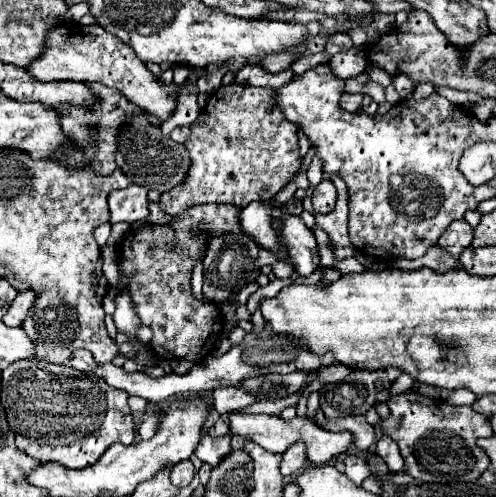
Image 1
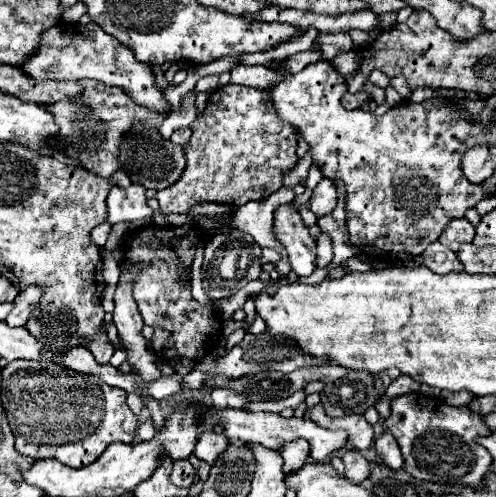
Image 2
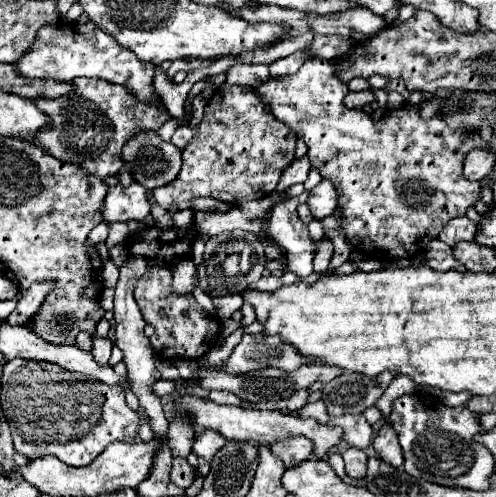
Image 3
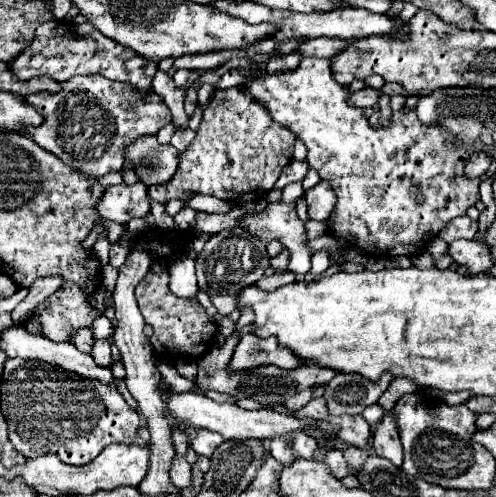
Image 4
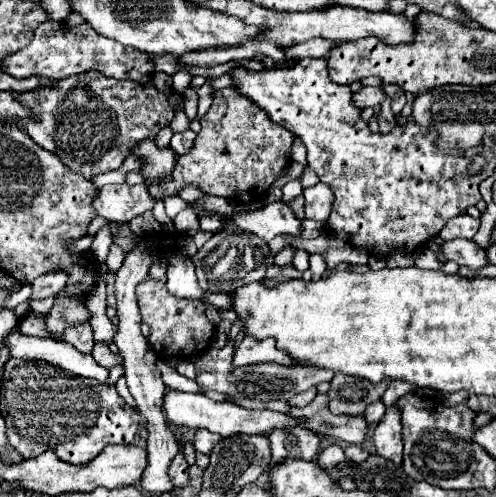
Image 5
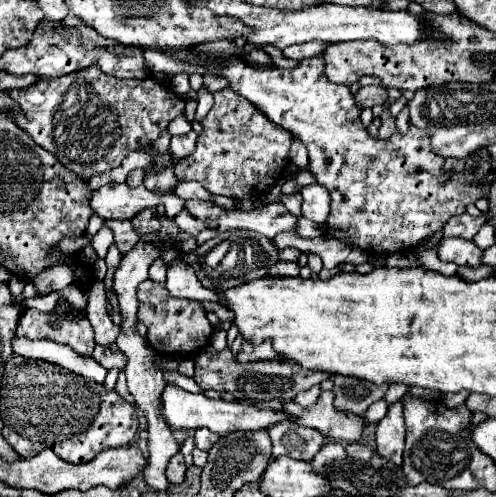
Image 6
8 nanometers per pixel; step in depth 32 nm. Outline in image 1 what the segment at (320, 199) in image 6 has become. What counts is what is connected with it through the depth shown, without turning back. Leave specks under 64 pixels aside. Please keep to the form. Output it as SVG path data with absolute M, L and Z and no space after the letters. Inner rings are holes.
M324 178L312 192L312 202L314 202L314 212L318 214L328 214L334 210L336 204L336 186L332 184L332 180Z

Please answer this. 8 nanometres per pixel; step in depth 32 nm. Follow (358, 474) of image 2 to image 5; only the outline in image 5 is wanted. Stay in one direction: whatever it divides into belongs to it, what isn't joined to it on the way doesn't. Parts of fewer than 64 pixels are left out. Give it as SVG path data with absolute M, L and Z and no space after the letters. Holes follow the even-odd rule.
M348 446L344 452L346 452L346 458L350 462L354 462L354 464L360 464L360 462L364 462L370 456L370 452L364 450L362 446Z

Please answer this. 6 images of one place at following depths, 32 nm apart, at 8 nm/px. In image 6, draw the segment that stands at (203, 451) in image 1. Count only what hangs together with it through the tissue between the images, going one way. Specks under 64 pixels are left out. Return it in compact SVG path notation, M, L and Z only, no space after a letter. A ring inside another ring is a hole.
M198 428L196 434L194 434L196 448L200 448L204 452L208 452L216 440L220 440L220 436L216 436L214 432L208 432L208 428Z

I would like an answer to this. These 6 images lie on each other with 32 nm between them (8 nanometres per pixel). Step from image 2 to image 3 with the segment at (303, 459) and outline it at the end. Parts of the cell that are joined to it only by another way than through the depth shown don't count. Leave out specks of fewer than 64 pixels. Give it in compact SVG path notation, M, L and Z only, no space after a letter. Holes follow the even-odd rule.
M296 436L290 440L280 440L278 444L272 446L274 454L280 456L286 464L286 468L292 468L300 464L300 460L310 460L312 456L312 442L304 436Z

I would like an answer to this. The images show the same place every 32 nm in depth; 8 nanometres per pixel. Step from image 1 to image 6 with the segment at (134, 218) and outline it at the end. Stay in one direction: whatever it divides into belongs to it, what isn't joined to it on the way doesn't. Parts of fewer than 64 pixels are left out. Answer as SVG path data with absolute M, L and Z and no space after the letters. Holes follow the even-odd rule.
M106 184L92 194L90 206L104 220L130 220L146 208L154 208L162 202L168 210L168 216L176 216L184 208L184 200L176 194L152 194L144 186L130 188L128 184Z

